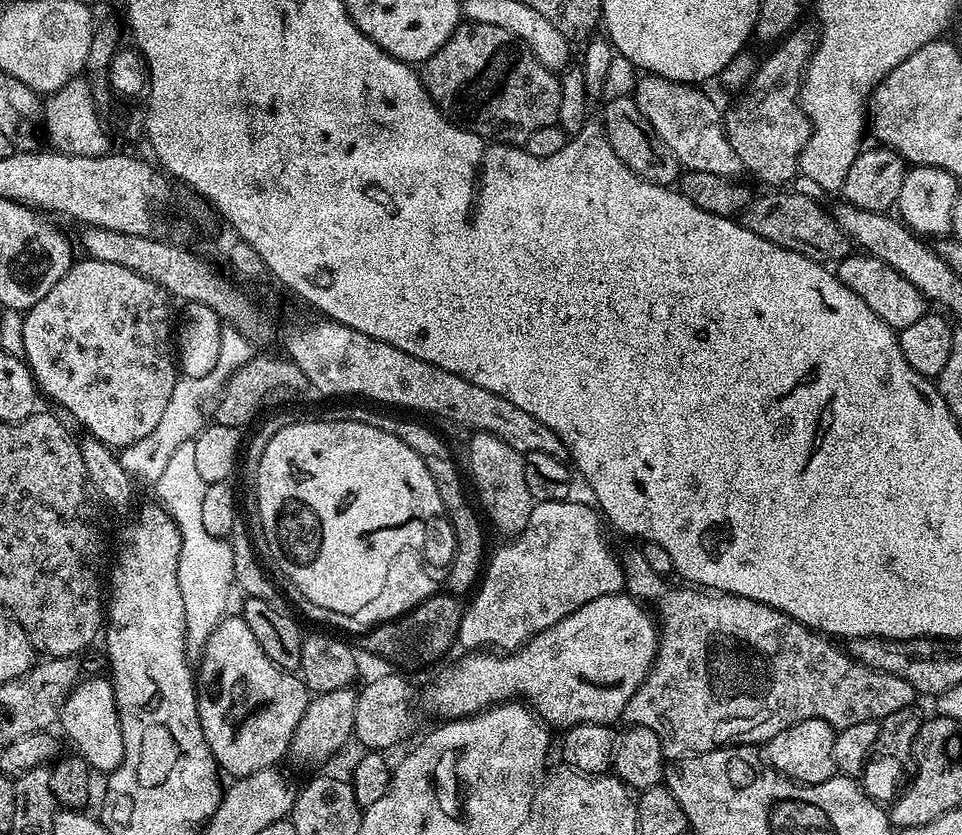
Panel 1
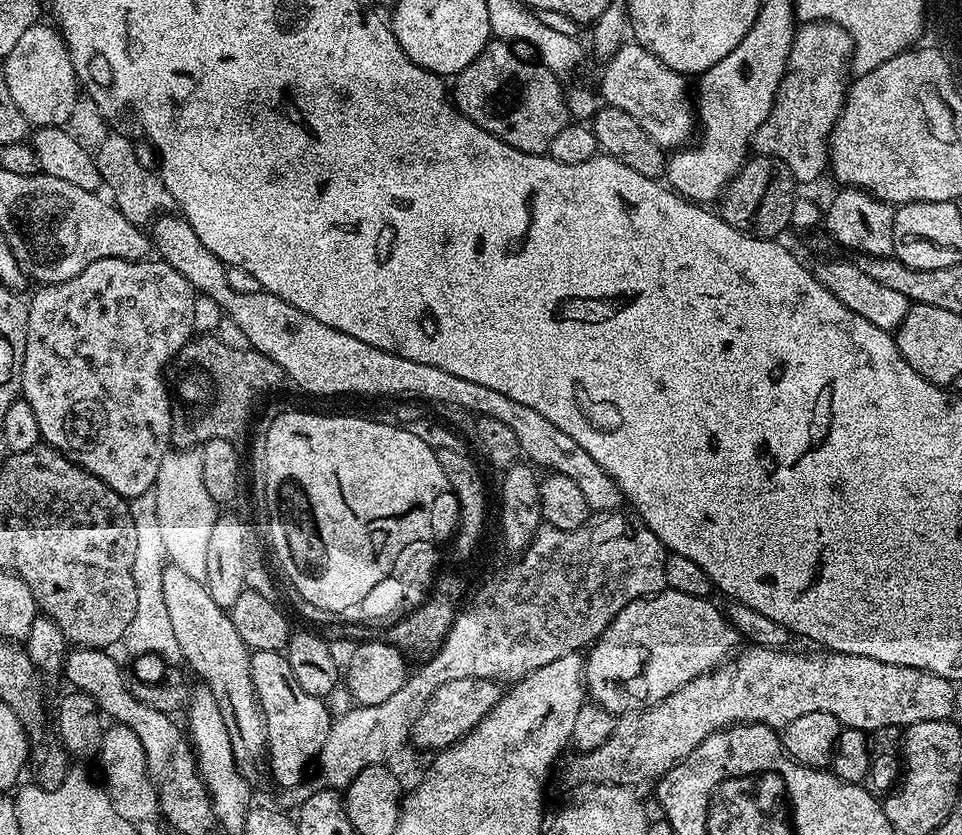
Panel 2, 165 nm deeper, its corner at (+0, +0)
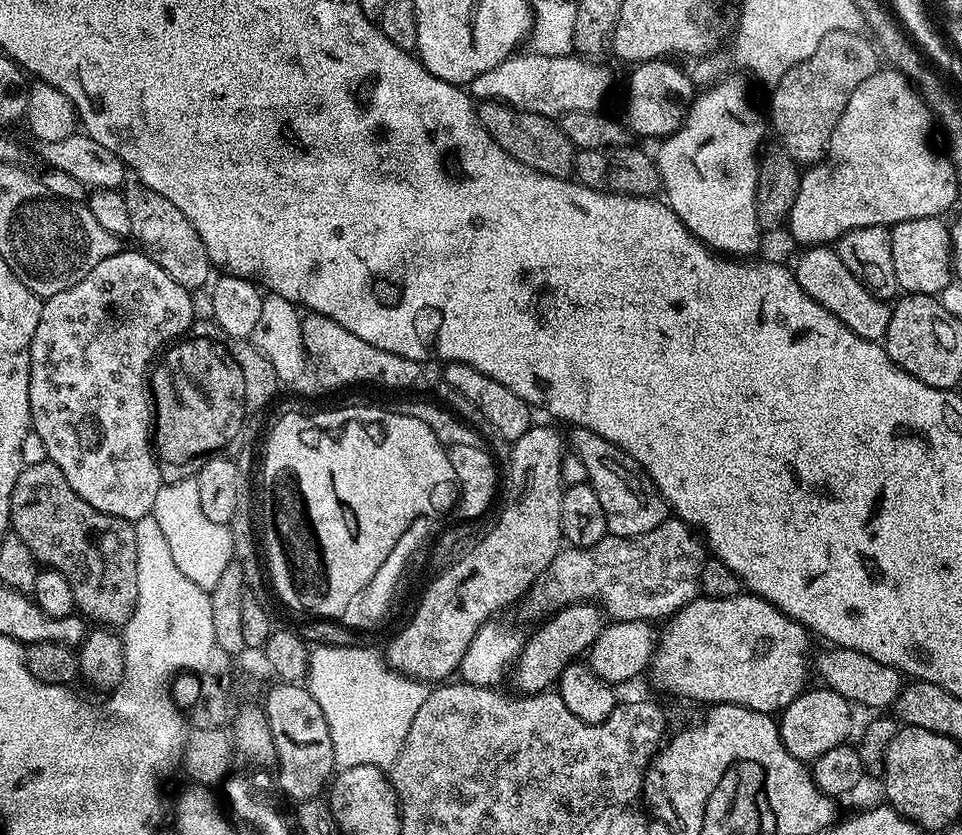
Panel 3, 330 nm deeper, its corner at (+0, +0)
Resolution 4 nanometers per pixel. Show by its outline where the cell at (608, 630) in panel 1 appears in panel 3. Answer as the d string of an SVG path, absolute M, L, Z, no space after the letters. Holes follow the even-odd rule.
M741 594L717 600L697 598L667 617L664 626L650 665L650 677L664 692L697 700L703 706L737 704L755 712L779 714L795 696L805 691L809 683L808 629L761 596Z

